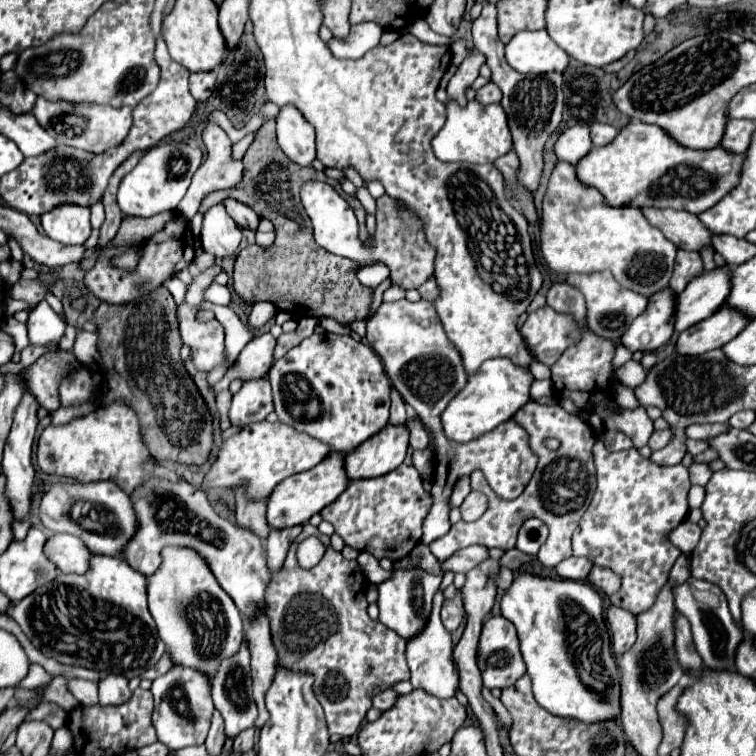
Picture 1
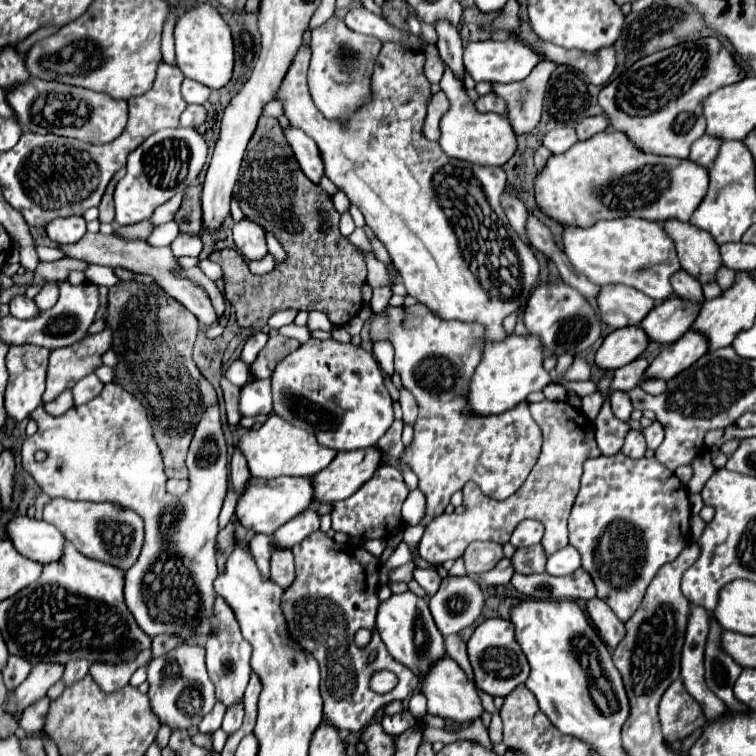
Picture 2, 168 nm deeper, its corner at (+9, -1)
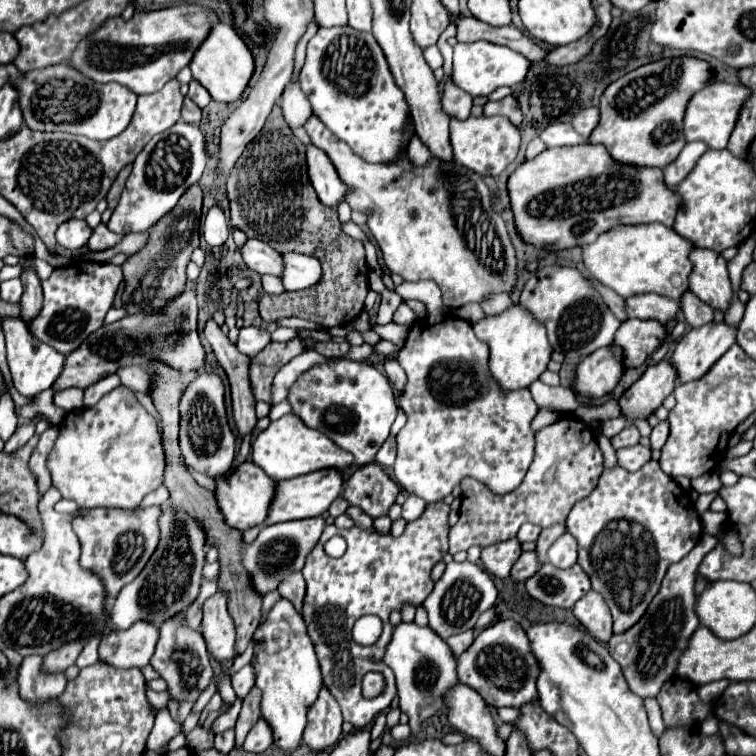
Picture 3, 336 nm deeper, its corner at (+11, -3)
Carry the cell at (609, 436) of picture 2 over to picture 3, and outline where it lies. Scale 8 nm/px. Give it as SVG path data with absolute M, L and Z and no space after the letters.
M631 424L631 426L623 428L617 436L613 436L611 438L611 444L613 444L615 450L619 450L619 448L625 448L625 446L635 446L639 442L639 438L641 438L639 430Z

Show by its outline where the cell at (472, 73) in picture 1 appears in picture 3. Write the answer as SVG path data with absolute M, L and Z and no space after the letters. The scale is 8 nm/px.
M415 134L411 140L409 140L409 160L413 160L413 164L425 164L429 158L431 158L431 152L429 148L419 140L419 136Z

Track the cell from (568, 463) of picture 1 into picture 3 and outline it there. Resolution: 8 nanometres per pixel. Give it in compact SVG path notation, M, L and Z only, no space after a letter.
M563 414L557 422L541 428L535 436L535 458L519 488L505 496L493 494L473 478L461 480L463 500L459 520L449 528L449 554L465 552L471 546L489 546L515 538L521 524L531 522L541 528L565 524L571 506L585 498L603 470L603 452L593 430L573 414Z

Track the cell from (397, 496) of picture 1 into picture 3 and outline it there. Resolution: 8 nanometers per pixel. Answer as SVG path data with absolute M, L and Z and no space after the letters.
M371 462L355 470L345 482L343 498L349 506L359 506L375 520L389 514L389 508L395 504L399 492L401 488L395 480L377 462Z

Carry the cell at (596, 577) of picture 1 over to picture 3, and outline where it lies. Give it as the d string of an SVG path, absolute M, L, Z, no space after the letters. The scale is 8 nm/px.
M543 564L527 582L525 590L531 598L557 608L573 608L573 604L591 590L589 576L575 564L569 570L559 570Z

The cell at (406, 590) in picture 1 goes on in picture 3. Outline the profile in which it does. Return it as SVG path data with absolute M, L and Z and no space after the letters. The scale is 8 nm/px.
M401 620L393 628L391 642L387 644L385 664L395 672L399 706L409 716L411 734L417 736L421 732L421 722L437 714L437 708L443 708L443 692L457 684L455 656L445 644L445 640L441 640L431 628Z

